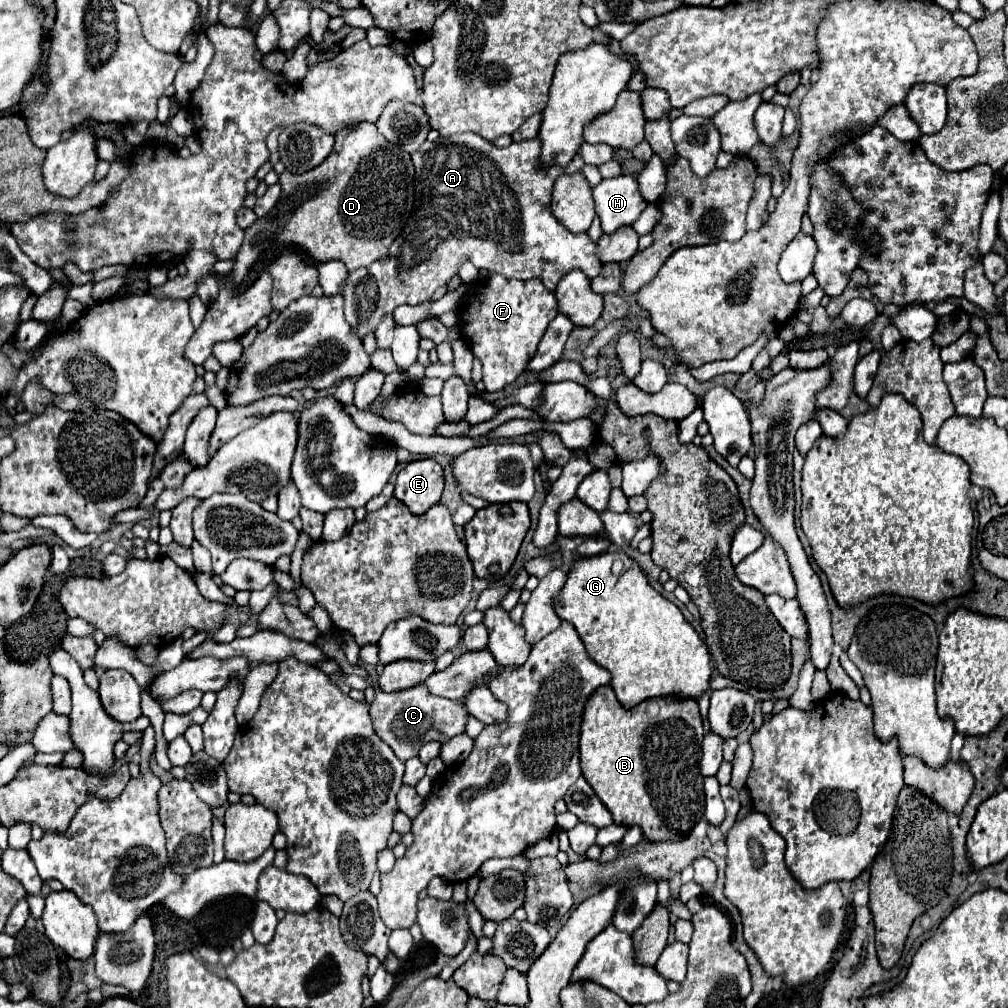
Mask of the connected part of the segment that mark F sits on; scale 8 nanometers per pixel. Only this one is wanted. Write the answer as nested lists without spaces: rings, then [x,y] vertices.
[[[491,274],[487,282],[479,282],[473,296],[465,298],[459,310],[461,336],[467,340],[471,352],[481,358],[487,392],[507,388],[525,372],[549,322],[559,314],[557,298],[539,280],[507,280],[499,274]]]

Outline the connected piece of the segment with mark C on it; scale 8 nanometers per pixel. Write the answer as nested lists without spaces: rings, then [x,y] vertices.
[[[323,634],[321,636],[321,644],[319,648],[323,648],[323,652],[327,652],[329,658],[333,658],[345,674],[357,674],[361,676],[369,686],[373,686],[375,690],[375,700],[371,702],[369,714],[373,718],[373,728],[377,732],[377,736],[395,752],[395,756],[405,762],[413,756],[417,756],[419,748],[429,742],[429,740],[437,740],[437,742],[447,742],[451,736],[459,734],[465,730],[465,722],[467,722],[467,710],[463,708],[461,700],[447,700],[447,698],[439,698],[433,696],[431,692],[427,692],[427,688],[413,686],[409,690],[401,690],[401,692],[383,692],[381,686],[365,672],[363,666],[351,666],[339,646],[339,642],[331,636],[331,634]]]

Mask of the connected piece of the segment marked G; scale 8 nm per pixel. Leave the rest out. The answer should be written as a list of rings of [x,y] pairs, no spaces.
[[[605,552],[591,558],[579,558],[567,572],[567,582],[555,596],[555,612],[559,618],[571,622],[581,636],[589,658],[611,672],[611,688],[625,708],[633,708],[639,700],[651,696],[677,694],[683,698],[697,698],[709,690],[711,656],[681,610],[661,596],[647,580],[641,566],[623,552]]]

